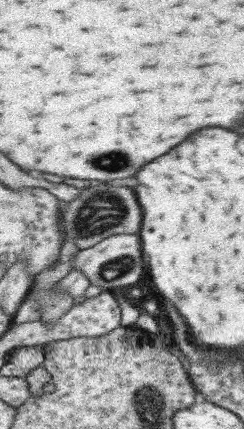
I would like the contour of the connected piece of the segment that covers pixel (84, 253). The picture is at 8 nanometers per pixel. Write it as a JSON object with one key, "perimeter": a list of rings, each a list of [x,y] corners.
{"perimeter":[[[122,234],[110,237],[104,242],[96,244],[90,249],[81,249],[72,259],[72,271],[82,271],[90,283],[96,284],[103,291],[112,291],[115,287],[134,285],[144,275],[143,239],[140,235]]]}

